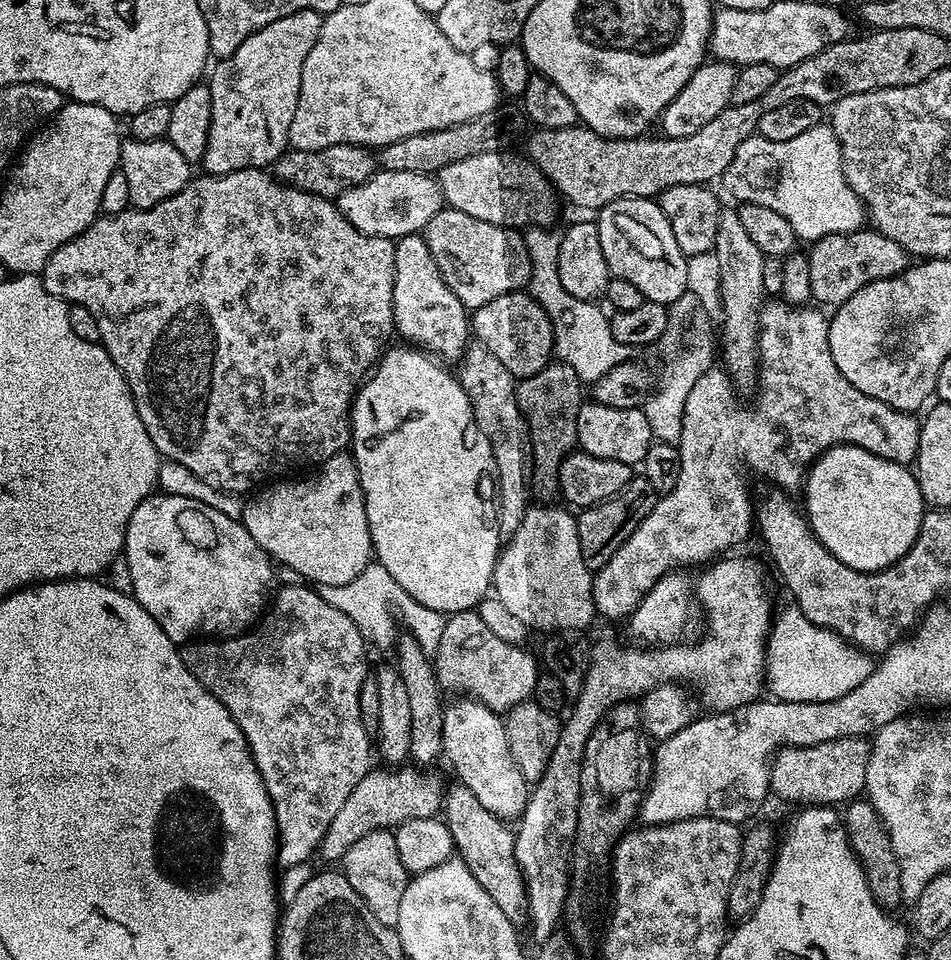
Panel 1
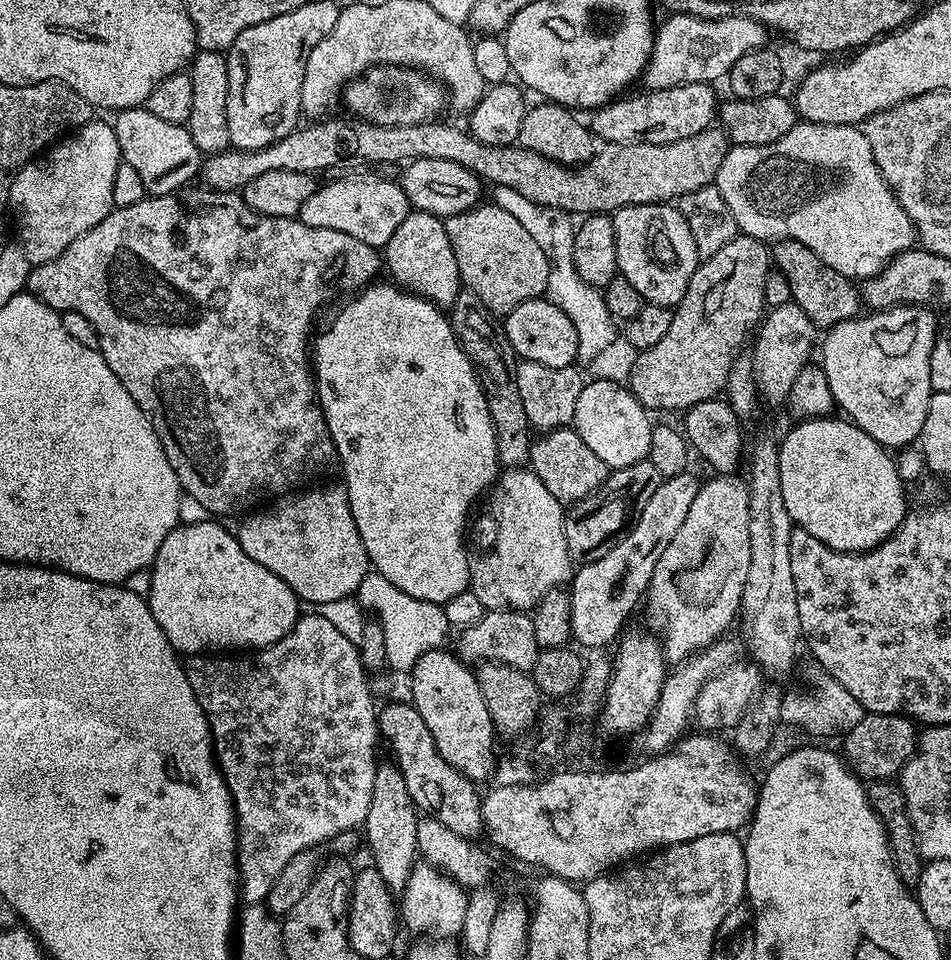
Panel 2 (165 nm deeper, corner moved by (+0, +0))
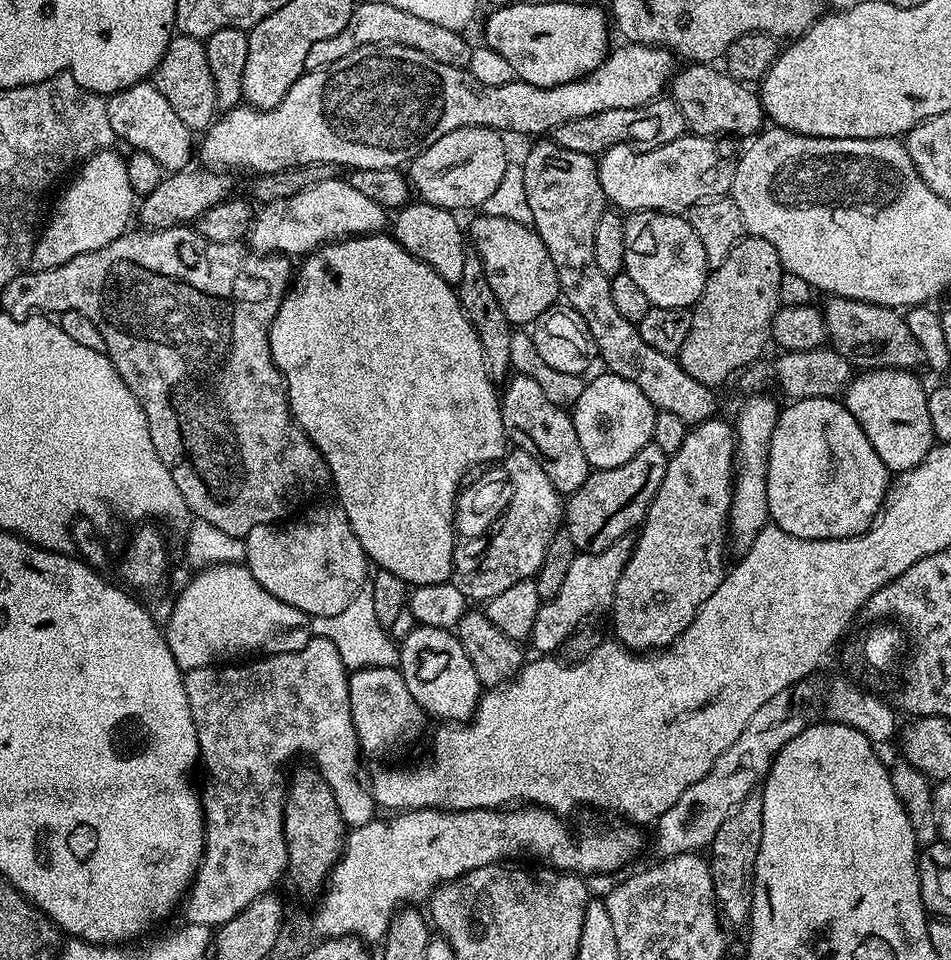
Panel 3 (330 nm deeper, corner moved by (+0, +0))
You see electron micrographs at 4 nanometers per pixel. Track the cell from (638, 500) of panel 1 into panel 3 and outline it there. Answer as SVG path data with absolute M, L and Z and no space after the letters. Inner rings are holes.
M650 443L642 446L630 462L622 462L622 466L589 471L586 482L567 497L562 508L562 528L570 534L577 553L601 552L639 529L658 486L662 486L662 478L666 478L668 457Z

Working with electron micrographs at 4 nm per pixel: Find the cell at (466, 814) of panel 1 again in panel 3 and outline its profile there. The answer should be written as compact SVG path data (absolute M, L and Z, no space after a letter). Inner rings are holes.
M399 667L394 668L358 668L355 669L349 675L348 678L348 697L350 698L350 714L354 718L354 730L358 734L358 742L360 743L361 753L368 754L368 752L373 752L374 755L380 756L383 752L388 752L391 748L396 748L399 746L403 740L416 740L420 736L420 731L424 728L424 720L426 721L426 713L423 708L420 707L418 702L414 702L414 694L410 694L410 689L406 686L406 678L402 678Z

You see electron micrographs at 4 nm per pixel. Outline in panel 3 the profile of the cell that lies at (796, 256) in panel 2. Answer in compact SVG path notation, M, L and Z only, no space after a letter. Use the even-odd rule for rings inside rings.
M841 296L829 297L823 305L825 333L831 347L862 370L874 368L906 368L916 370L924 364L922 346L897 310Z

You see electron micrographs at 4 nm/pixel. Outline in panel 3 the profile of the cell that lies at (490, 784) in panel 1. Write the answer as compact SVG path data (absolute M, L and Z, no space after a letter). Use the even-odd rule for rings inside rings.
M416 626L399 641L398 647L398 667L402 678L406 678L406 686L410 694L414 694L414 702L418 702L429 717L437 716L440 722L467 722L472 719L480 702L482 686L455 631Z

